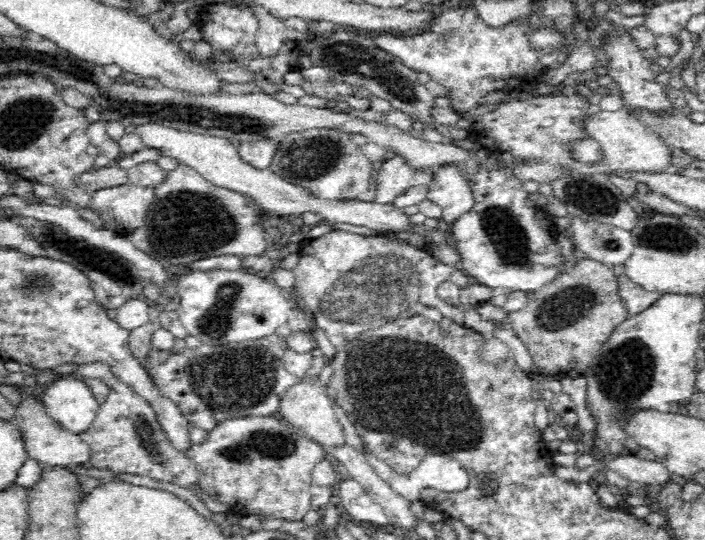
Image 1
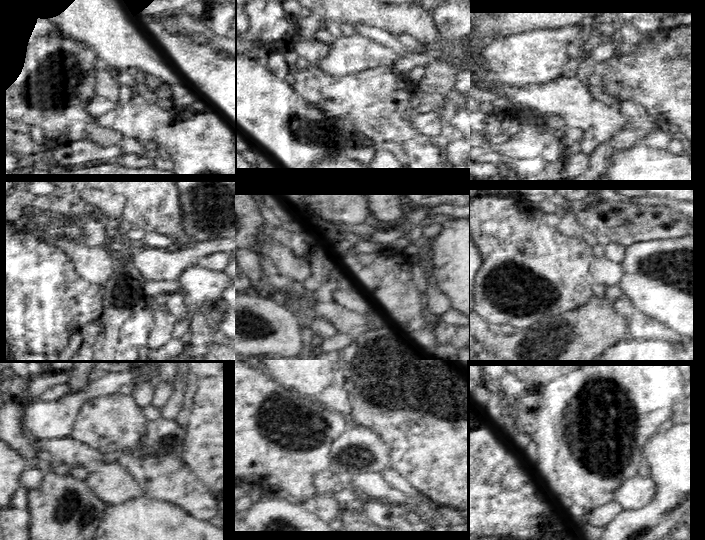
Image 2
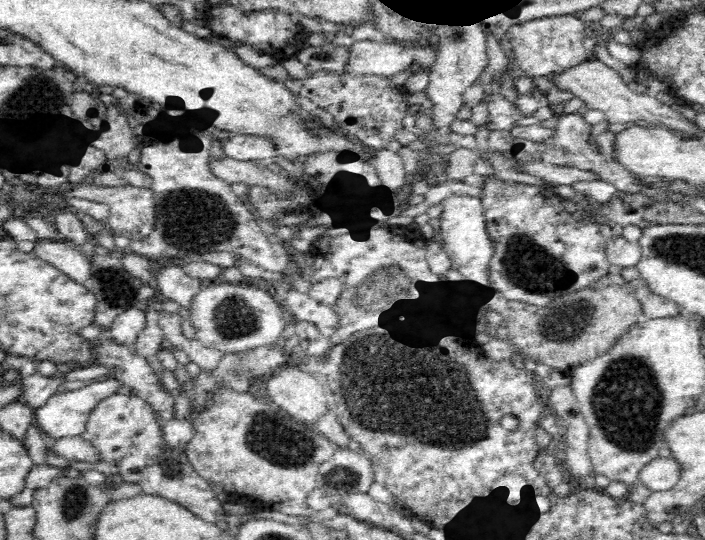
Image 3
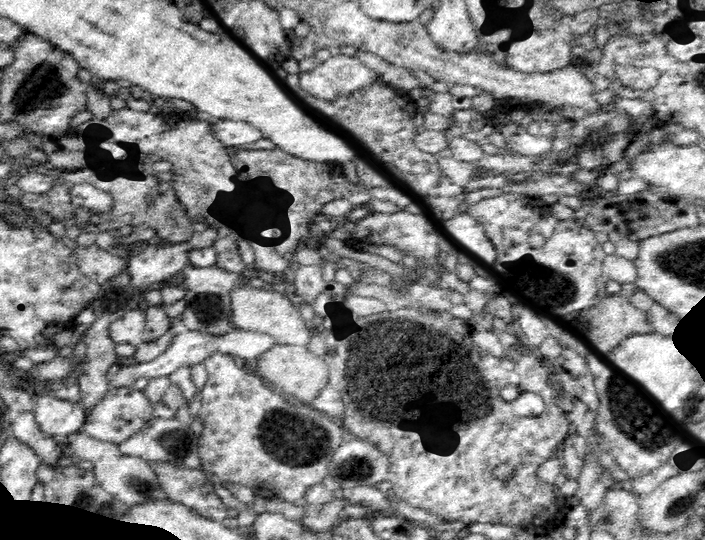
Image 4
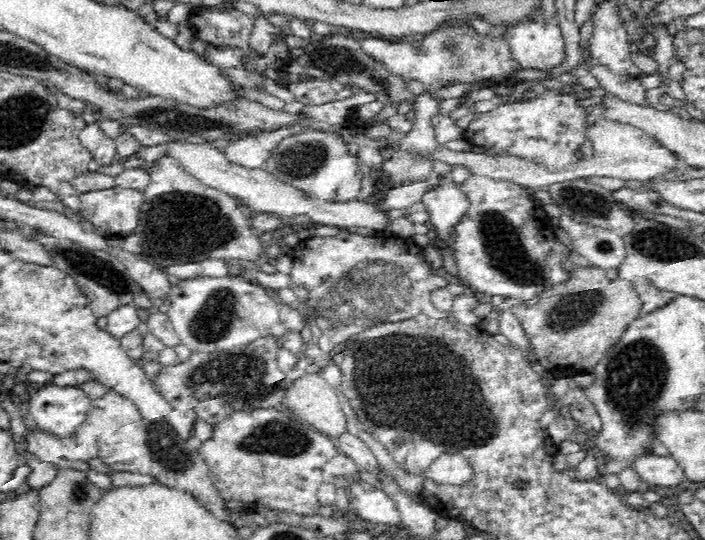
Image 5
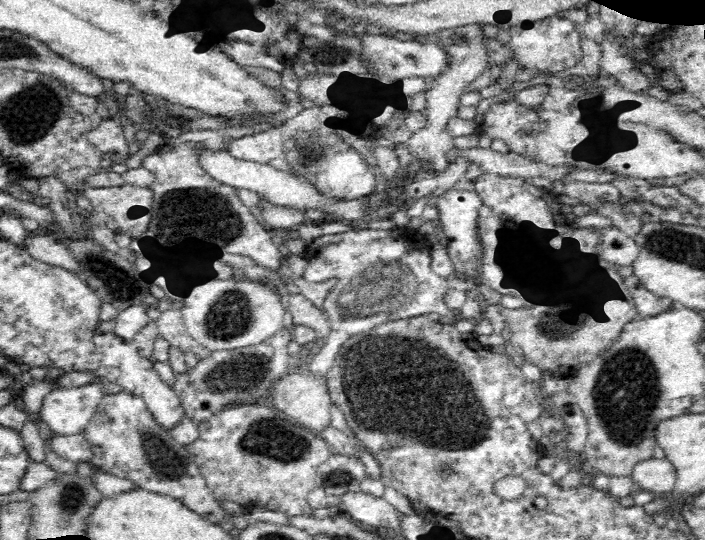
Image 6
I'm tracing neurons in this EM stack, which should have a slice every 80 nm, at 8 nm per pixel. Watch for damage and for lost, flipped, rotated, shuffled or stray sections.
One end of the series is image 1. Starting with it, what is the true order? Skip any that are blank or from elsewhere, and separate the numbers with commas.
1, 5, 6, 3, 2, 4

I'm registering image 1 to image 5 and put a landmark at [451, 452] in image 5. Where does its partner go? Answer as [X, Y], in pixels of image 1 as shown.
[442, 455]

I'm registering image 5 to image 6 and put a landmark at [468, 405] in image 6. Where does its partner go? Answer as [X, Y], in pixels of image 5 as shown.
[477, 402]

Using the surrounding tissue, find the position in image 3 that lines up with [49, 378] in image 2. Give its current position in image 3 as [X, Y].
[58, 378]

